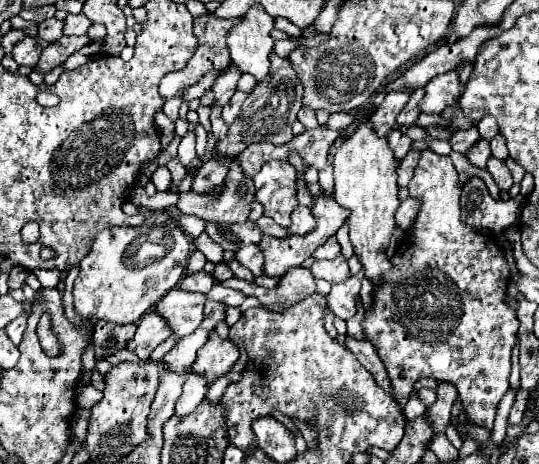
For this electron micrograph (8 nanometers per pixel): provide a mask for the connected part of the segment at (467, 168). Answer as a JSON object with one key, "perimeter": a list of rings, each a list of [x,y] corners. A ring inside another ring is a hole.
{"perimeter":[[[452,151],[449,156],[451,157],[452,163],[456,168],[459,174],[459,181],[461,184],[464,184],[467,179],[473,174],[473,176],[478,176],[485,181],[487,184],[487,188],[490,192],[490,195],[495,199],[500,199],[500,191],[491,177],[490,173],[487,170],[480,169],[474,165],[472,165],[465,155]],[[494,181],[494,182],[492,182]],[[495,187],[495,188],[492,188]]]}

